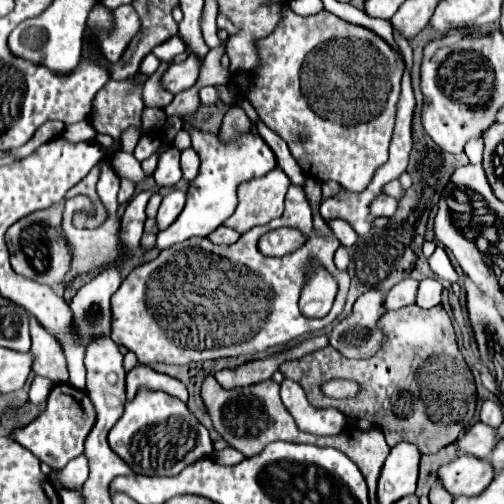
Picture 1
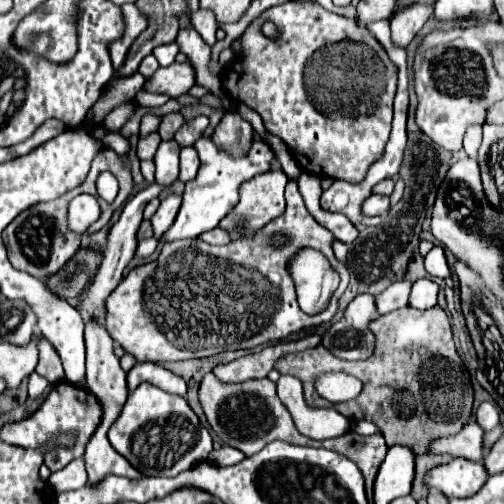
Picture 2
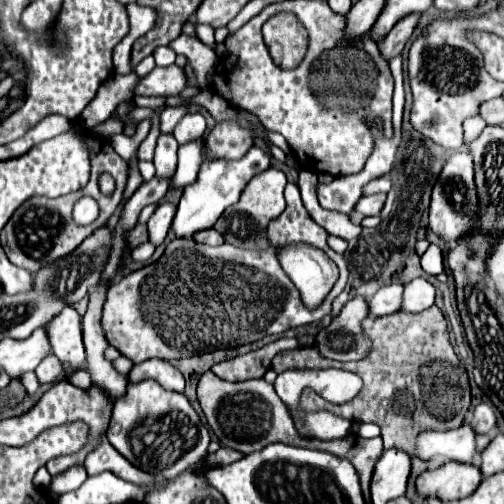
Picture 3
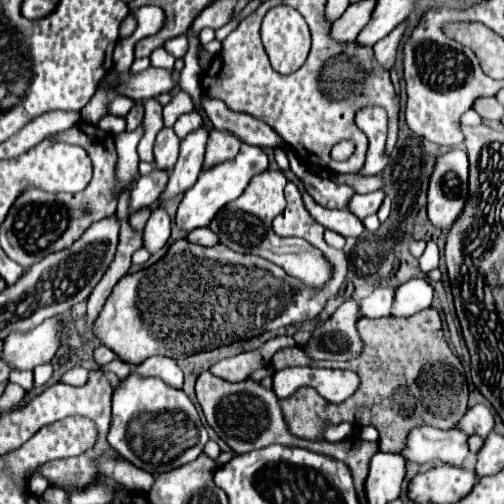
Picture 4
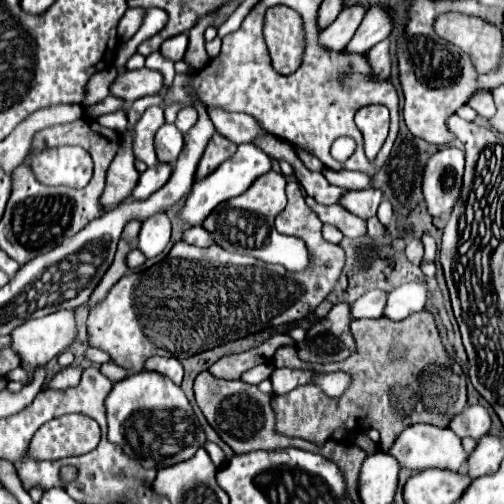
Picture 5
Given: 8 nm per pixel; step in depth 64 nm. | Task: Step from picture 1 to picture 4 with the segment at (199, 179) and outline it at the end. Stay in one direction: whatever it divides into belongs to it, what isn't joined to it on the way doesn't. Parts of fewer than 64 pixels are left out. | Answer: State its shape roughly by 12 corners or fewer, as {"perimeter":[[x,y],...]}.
{"perimeter":[[262,148],[202,170],[184,192],[176,226],[190,234],[268,168]]}

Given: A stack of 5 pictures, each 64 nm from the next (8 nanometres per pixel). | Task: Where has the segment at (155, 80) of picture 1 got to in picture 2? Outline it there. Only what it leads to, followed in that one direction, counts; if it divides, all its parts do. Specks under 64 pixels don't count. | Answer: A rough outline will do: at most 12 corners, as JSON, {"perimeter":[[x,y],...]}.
{"perimeter":[[144,92],[136,94],[136,102],[140,106],[156,108],[170,100],[170,96]]}

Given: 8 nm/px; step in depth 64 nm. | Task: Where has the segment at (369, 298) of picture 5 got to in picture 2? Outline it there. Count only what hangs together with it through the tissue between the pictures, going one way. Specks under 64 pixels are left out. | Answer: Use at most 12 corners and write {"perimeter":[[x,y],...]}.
{"perimeter":[[400,280],[376,296],[378,314],[408,306],[412,282]]}

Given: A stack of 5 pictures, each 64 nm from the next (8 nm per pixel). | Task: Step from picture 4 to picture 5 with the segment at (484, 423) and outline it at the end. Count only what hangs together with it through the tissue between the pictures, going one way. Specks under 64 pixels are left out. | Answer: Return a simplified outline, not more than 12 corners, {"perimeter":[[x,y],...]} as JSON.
{"perimeter":[[468,406],[450,428],[460,438],[486,436],[492,420],[484,406]]}

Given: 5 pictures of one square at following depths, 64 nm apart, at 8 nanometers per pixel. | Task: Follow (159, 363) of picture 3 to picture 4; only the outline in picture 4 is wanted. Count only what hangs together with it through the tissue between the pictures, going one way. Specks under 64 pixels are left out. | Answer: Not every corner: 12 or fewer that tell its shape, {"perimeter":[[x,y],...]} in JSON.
{"perimeter":[[152,356],[134,368],[136,376],[154,376],[182,388],[184,376],[172,358]]}

